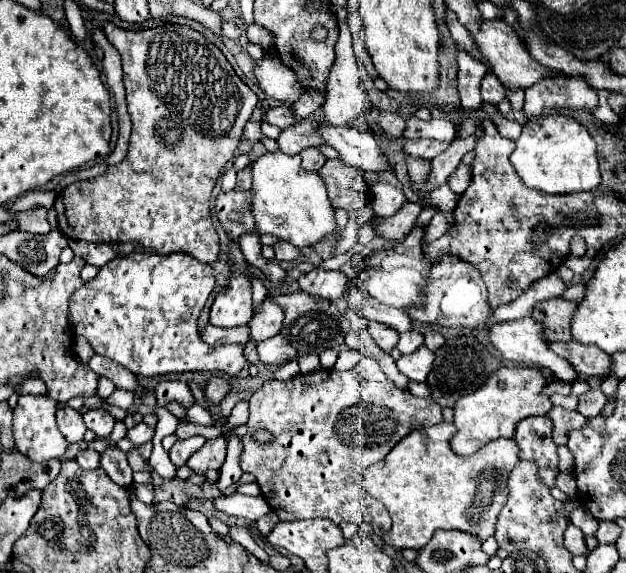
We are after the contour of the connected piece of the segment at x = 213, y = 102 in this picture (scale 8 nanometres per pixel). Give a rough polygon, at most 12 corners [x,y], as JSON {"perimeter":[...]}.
{"perimeter":[[182,24],[104,26],[126,158],[56,198],[72,240],[218,258],[210,196],[258,104]]}

